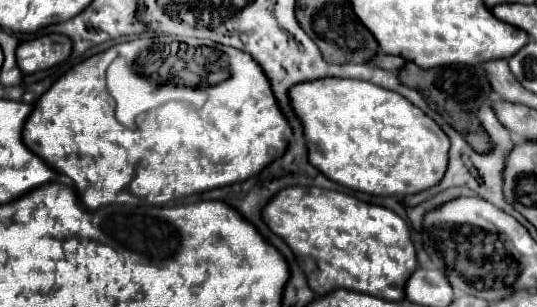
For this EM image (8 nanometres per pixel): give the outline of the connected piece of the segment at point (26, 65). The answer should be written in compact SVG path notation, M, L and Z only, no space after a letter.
M44 34L28 42L20 42L16 62L22 74L34 74L66 60L72 52L72 40L64 34Z

